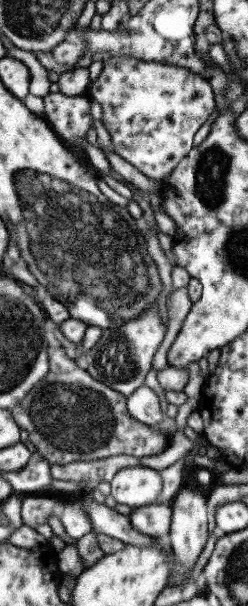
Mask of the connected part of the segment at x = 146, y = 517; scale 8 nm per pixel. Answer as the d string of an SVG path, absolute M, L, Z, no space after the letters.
M153 503L132 508L126 516L128 525L132 525L136 533L153 539L167 537L171 519L171 509L168 503Z

